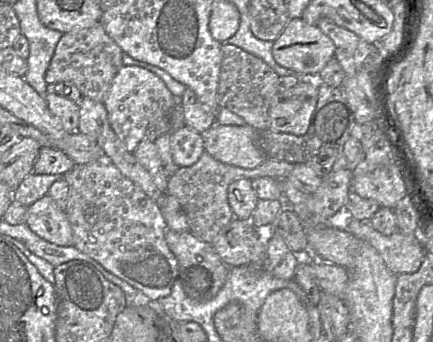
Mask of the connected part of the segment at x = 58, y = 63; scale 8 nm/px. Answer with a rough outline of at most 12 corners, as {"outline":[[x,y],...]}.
{"outline":[[101,24],[64,33],[45,74],[104,103],[123,54]]}

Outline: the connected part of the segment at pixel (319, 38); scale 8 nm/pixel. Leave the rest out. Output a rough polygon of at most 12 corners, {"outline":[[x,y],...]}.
{"outline":[[300,18],[273,42],[275,62],[318,75],[334,58],[333,41]]}

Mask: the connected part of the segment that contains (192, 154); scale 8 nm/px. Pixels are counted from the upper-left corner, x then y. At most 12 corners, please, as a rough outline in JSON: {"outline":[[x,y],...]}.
{"outline":[[186,125],[171,133],[173,162],[193,165],[205,152],[201,134]]}

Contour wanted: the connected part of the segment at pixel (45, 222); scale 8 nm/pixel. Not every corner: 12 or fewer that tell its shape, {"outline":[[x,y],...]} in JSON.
{"outline":[[48,194],[28,207],[26,224],[40,238],[73,246],[65,212]]}

